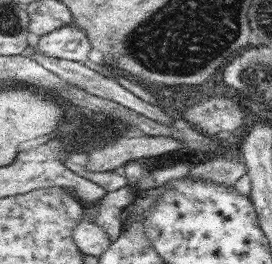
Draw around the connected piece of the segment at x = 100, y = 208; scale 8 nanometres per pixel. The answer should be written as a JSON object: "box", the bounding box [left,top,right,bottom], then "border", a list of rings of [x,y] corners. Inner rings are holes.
{"box":[93,184,133,243],"border":[[[128,184],[121,189],[107,192],[95,203],[97,215],[93,223],[105,231],[105,237],[110,240],[110,243],[120,235],[119,228],[123,220],[119,215],[125,212],[129,203],[133,201],[133,192]]]}

